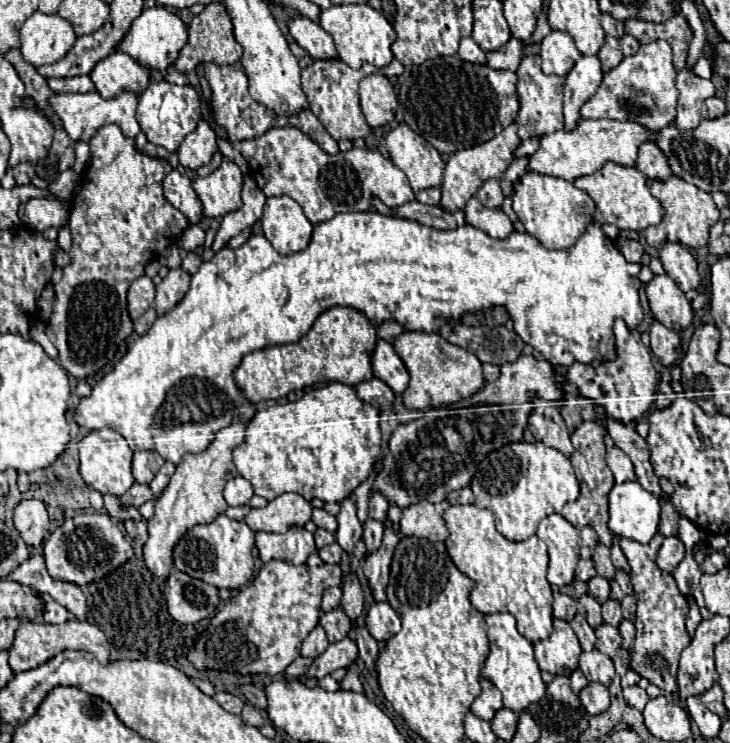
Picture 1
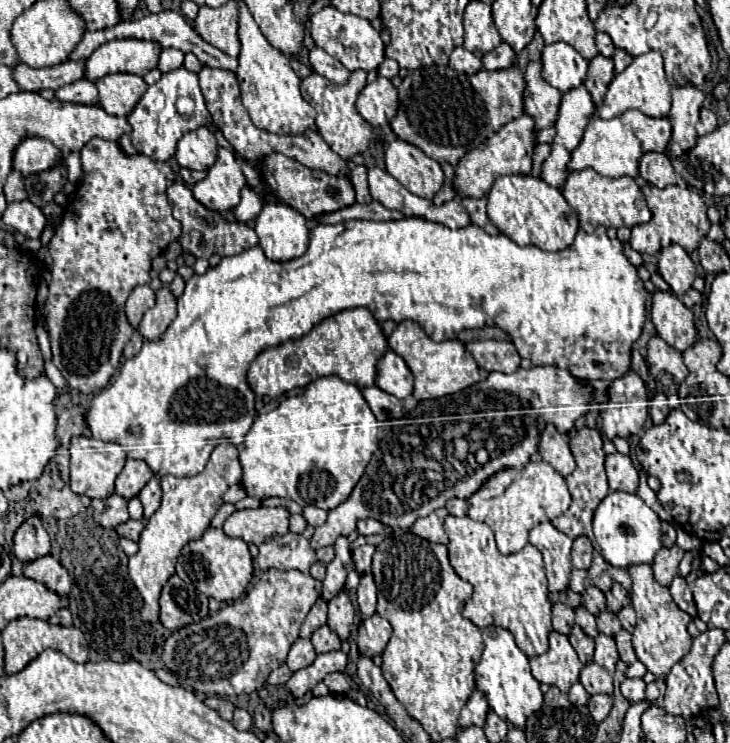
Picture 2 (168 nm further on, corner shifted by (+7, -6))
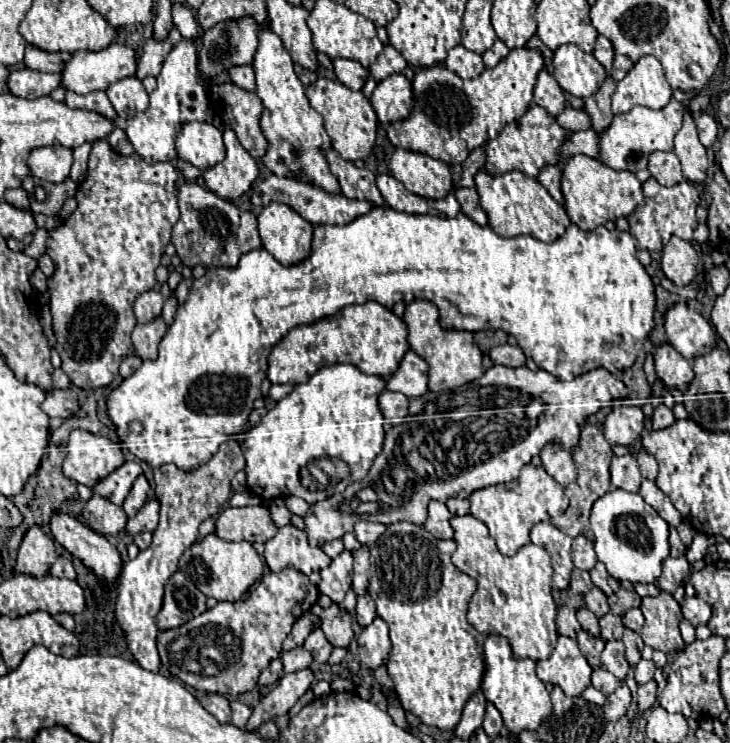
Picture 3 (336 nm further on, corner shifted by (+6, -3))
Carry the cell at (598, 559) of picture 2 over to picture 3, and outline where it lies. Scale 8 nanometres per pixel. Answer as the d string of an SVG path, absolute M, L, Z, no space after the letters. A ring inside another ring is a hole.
M597 562L595 568L591 570L591 580L593 580L593 584L595 584L597 588L601 588L607 596L613 594L613 592L619 588L619 582L613 580L613 578L607 574L607 570L605 570L605 566L603 566L601 562Z

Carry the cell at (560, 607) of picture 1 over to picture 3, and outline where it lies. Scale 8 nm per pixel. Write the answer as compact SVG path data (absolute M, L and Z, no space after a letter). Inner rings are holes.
M559 606L559 610L557 610L557 632L575 640L577 626L579 624L577 624L577 618L575 618L575 610L571 610L567 606Z

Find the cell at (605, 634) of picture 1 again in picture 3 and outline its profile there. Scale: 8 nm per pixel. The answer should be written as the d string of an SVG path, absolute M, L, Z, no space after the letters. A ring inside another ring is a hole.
M609 640L605 644L605 650L601 654L601 664L613 676L617 676L619 680L625 680L627 670L629 670L629 664L625 660L625 648L623 648L623 642L621 640Z

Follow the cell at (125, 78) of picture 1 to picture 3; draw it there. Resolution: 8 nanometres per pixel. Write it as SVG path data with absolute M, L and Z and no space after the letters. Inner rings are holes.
M137 76L113 82L107 88L107 96L121 120L135 116L137 112L143 112L149 106L149 96Z

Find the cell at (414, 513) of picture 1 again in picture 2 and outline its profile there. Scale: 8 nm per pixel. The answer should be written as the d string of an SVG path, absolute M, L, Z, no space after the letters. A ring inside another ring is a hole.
M446 509L432 511L428 517L418 519L410 531L412 531L414 535L420 535L422 539L432 541L432 543L448 543L448 537L446 537L444 527L442 527L446 515L448 515Z

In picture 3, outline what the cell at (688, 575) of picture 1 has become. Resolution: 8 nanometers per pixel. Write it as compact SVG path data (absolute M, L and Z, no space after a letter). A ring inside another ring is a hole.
M685 596L683 604L681 604L681 612L685 616L685 620L689 620L693 626L699 624L707 624L707 620L711 618L711 608L709 604L705 604L701 598L697 596Z

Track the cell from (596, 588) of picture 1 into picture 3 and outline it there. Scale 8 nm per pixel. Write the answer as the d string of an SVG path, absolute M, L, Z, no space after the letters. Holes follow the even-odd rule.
M593 588L585 594L585 606L597 616L601 618L603 614L609 612L609 604L607 604L607 596L599 590L599 588Z

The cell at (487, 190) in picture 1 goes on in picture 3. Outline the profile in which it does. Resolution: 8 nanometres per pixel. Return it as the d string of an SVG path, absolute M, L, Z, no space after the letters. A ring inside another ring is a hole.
M459 188L459 190L455 190L455 198L459 200L461 212L465 216L469 216L473 222L477 222L481 226L487 226L487 214L479 204L479 194L475 188Z

